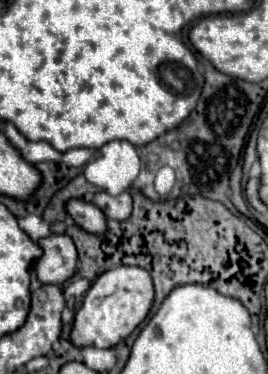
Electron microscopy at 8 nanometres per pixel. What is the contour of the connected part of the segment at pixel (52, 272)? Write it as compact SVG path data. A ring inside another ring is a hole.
M48 236L38 240L44 254L34 264L36 276L42 284L64 284L74 276L78 254L70 236Z

